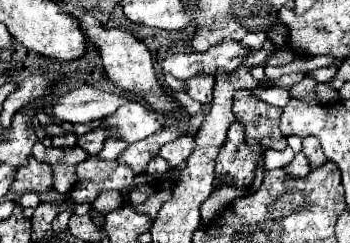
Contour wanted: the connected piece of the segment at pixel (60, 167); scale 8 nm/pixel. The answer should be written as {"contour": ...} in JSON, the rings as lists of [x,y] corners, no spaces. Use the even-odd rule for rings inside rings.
{"contour":[[[37,143],[33,147],[33,157],[53,169],[53,187],[63,195],[71,185],[75,185],[75,165],[85,161],[89,155],[79,147],[53,147]]]}

